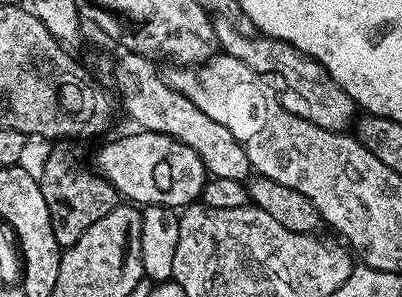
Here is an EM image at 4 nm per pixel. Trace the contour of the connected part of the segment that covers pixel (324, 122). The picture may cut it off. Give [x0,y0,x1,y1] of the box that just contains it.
[212,17,359,133]

